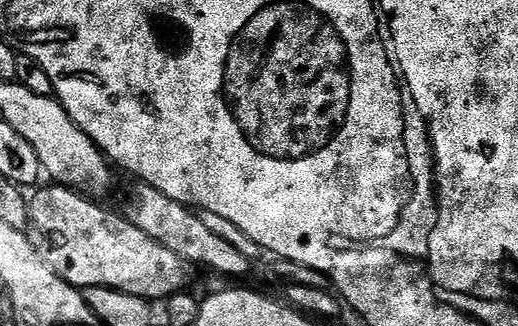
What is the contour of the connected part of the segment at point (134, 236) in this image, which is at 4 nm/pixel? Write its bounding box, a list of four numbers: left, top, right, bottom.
[31,186,191,302]

